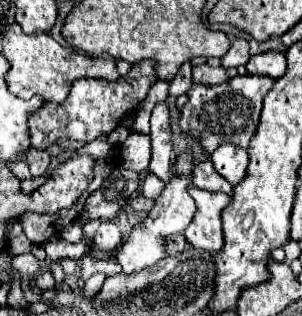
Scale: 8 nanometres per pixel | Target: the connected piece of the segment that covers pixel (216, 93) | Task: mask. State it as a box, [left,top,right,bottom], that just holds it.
[180,74,274,152]

